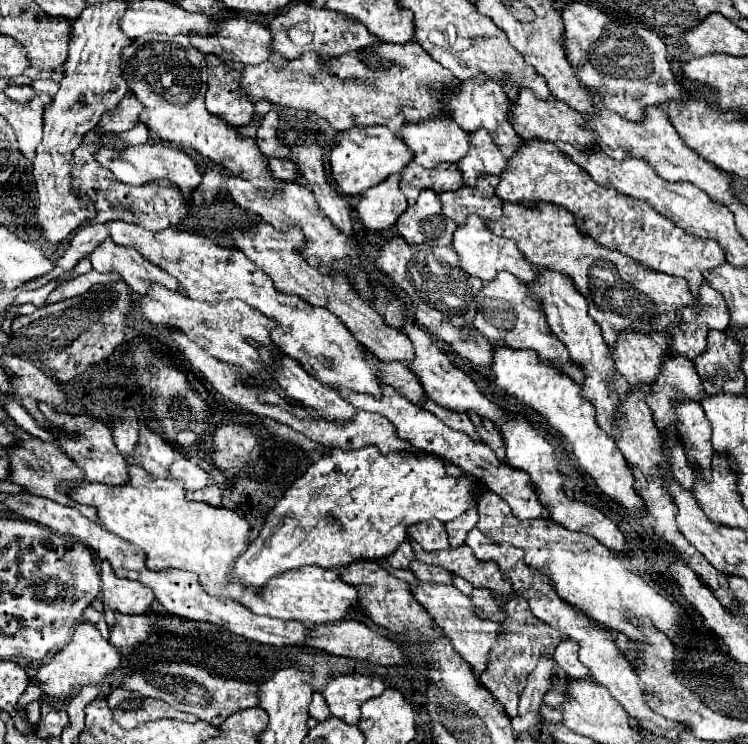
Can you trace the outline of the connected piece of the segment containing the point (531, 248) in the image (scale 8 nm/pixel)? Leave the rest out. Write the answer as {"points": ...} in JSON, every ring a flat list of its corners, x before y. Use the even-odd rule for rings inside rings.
{"points":[[504,203,502,219,488,223,488,229,492,229,496,235,514,239,524,257,538,267,570,277,574,287,586,297,588,313,600,325,608,345,616,341,622,329,636,329,644,333,658,331,668,335,668,329,678,323,678,307,696,303,684,279,648,271,640,261,610,251,598,245,594,239,582,235,574,225,570,211,552,205,528,209,516,203]]}

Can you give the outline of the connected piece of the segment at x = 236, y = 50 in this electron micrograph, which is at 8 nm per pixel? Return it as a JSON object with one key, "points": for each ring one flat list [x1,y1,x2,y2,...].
{"points":[[244,19,218,21,216,33,208,37,190,35,190,43,202,53,214,53,224,61,240,61,244,65,260,65,272,53,272,35,260,23]]}

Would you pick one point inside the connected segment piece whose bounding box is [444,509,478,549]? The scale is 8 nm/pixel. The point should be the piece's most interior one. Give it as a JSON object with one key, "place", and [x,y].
{"place":[456,529]}

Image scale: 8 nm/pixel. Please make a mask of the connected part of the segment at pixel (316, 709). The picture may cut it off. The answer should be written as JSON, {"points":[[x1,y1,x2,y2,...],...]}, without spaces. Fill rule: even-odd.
{"points":[[314,693,312,697,314,697,314,699,312,699,312,705,310,705,310,715,312,715,316,721,324,721,324,719,332,717,332,713,330,713,324,697,322,697,320,693]]}

